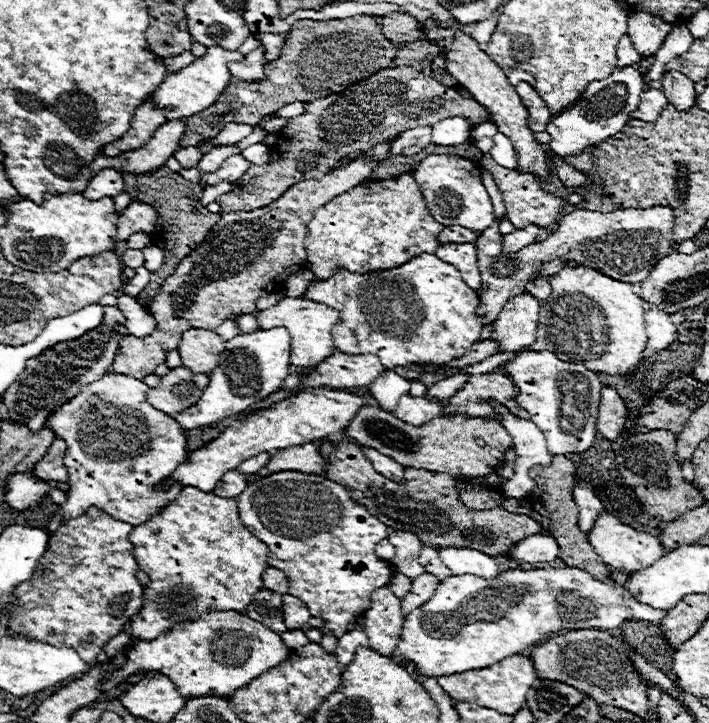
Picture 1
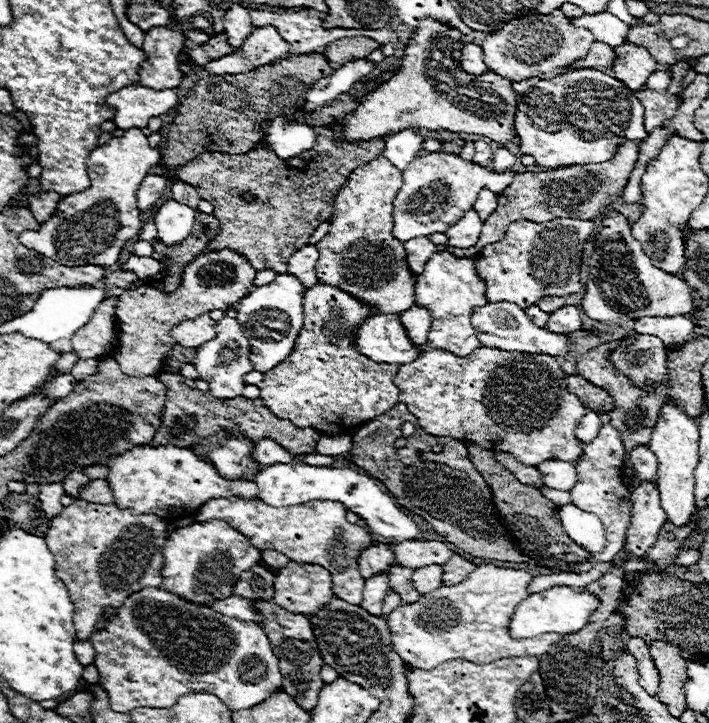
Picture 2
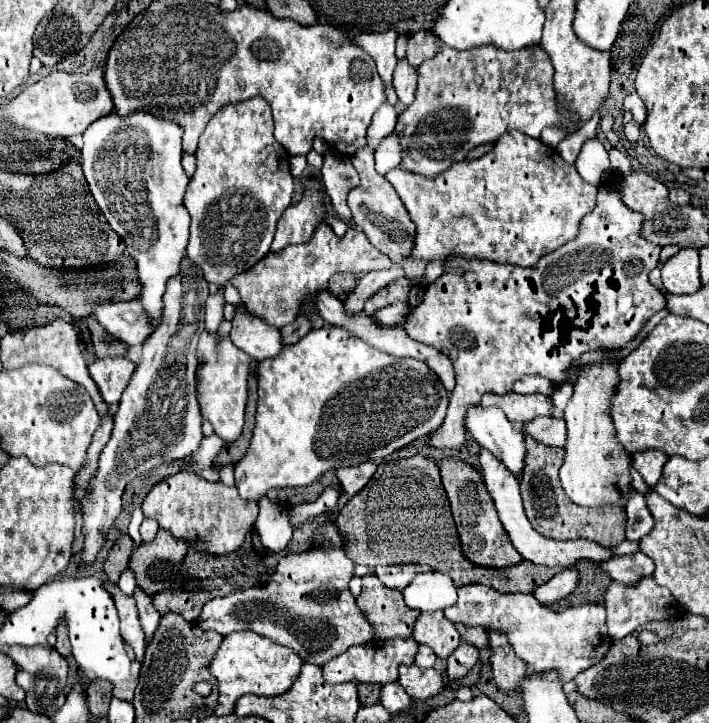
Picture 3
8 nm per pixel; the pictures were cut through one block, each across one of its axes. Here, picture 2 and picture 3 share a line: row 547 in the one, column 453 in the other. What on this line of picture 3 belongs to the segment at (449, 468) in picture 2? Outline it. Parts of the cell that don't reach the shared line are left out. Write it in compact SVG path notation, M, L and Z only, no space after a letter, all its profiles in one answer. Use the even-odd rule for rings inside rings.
M444 458L438 462L442 484L448 494L454 522L458 526L458 534L462 540L462 552L464 556L478 566L492 566L492 568L506 568L512 564L518 564L522 558L518 550L512 546L506 530L500 526L496 508L492 506L492 498L486 490L486 484L482 480L482 474L470 466L464 464L460 458Z

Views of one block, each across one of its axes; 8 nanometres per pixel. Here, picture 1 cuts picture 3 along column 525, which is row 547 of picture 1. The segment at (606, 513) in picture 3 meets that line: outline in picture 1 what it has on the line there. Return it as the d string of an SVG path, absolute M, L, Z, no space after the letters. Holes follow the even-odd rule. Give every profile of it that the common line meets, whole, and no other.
M328 438L328 440L322 440L322 446L320 446L318 454L322 454L328 460L326 470L324 470L324 478L346 486L346 490L350 490L350 498L354 498L354 502L358 502L360 506L366 506L366 510L370 510L370 514L374 514L386 526L390 526L394 530L406 530L406 532L418 534L418 540L422 544L438 546L438 548L440 546L462 546L462 548L480 550L488 556L504 556L506 550L514 542L518 542L520 538L526 538L530 534L540 534L540 530L542 530L530 516L518 516L518 514L510 514L510 512L498 510L498 508L496 510L468 510L458 500L456 478L450 476L450 474L406 468L406 482L396 484L396 482L390 482L388 478L384 478L382 474L378 474L374 470L372 462L366 460L366 456L362 454L362 448L358 444L338 442L338 440Z

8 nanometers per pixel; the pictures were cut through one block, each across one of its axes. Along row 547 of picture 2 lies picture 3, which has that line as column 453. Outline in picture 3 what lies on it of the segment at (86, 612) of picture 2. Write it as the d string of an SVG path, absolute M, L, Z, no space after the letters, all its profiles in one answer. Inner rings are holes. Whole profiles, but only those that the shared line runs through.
M492 44L460 52L450 46L444 46L436 58L430 58L418 68L418 74L420 80L416 98L404 112L398 114L396 124L398 138L404 138L412 144L406 148L400 168L414 174L438 176L452 164L464 160L472 148L496 142L504 132L520 130L532 138L538 138L546 126L566 124L570 120L568 114L558 114L556 110L552 88L554 68L548 54L540 46L528 46L516 52L506 52Z

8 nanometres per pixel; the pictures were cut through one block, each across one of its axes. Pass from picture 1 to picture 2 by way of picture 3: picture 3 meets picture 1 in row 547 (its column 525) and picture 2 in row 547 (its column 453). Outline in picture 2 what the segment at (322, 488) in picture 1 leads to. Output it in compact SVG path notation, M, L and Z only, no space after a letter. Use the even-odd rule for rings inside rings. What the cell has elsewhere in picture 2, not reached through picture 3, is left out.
M212 498L208 500L202 510L194 514L198 522L208 520L226 520L234 530L246 534L258 550L274 548L288 556L294 562L304 564L320 564L326 570L330 570L334 578L334 592L350 602L360 604L362 602L362 590L364 590L364 578L358 572L358 554L360 550L372 540L372 536L356 526L346 522L346 508L340 502L334 500L312 500L298 506L286 506L286 508L274 508L260 500L242 500L242 498ZM406 540L400 544L392 544L396 562L406 568L422 568L432 564L446 564L452 558L452 550L446 548L444 542L436 540Z

